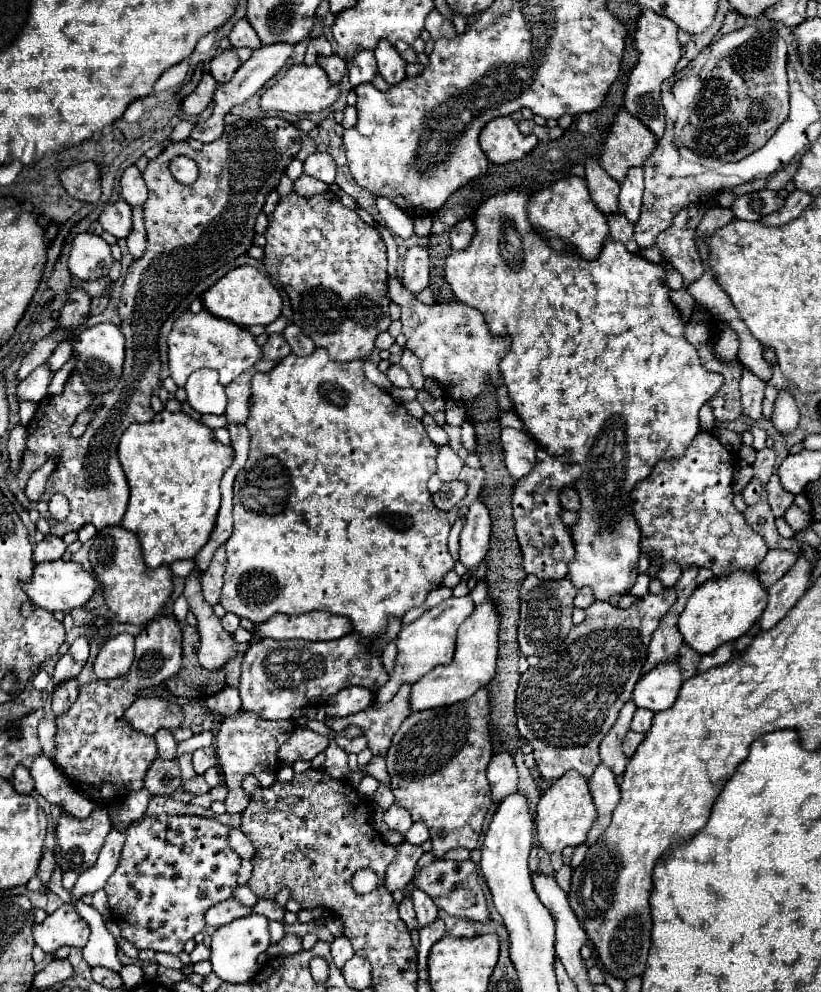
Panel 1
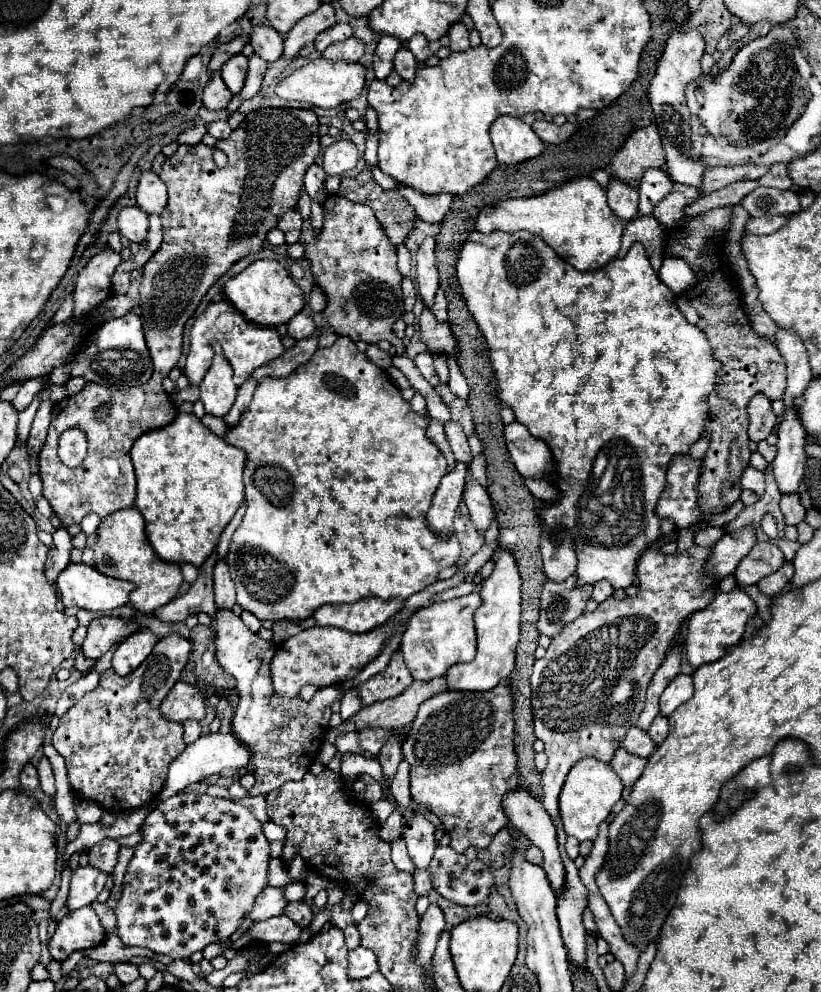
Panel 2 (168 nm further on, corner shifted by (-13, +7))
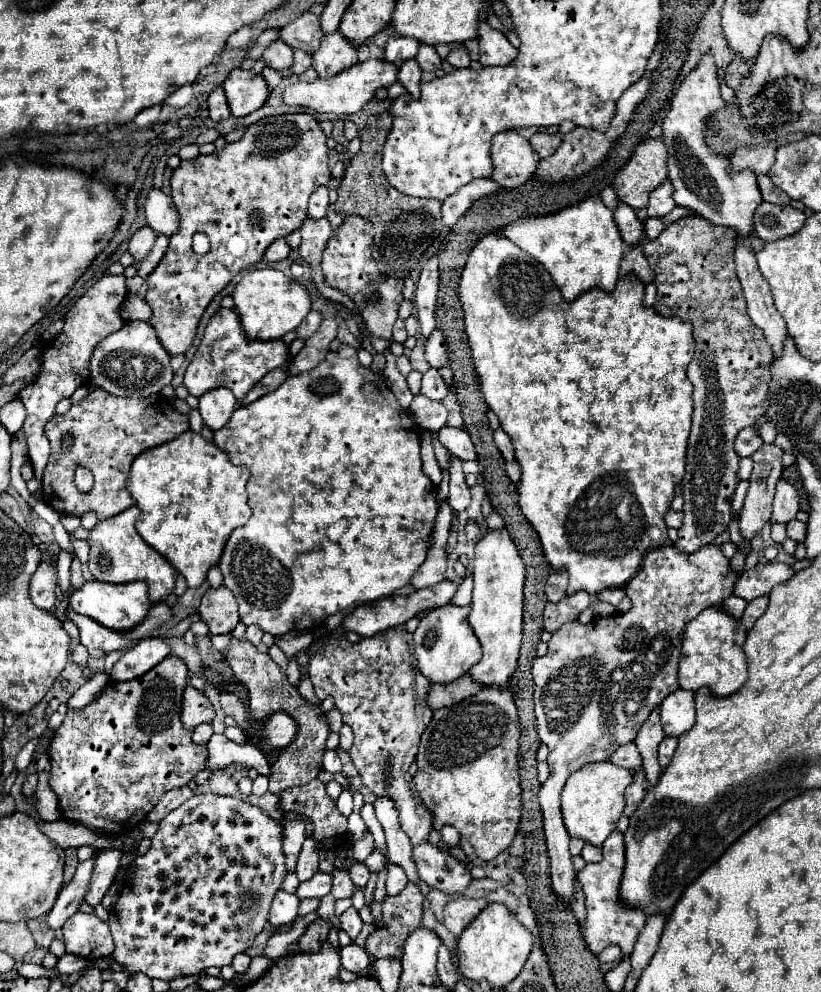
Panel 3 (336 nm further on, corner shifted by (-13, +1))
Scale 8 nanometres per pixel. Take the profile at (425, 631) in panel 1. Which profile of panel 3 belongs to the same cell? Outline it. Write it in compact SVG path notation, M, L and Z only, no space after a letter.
M446 604L442 608L430 610L418 624L414 632L414 656L418 660L418 670L430 682L454 682L454 678L464 676L482 656L480 642L468 624L470 606Z

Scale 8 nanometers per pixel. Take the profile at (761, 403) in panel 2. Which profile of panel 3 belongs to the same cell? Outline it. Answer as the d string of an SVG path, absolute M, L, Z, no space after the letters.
M746 428L746 430L742 430L742 432L738 434L738 438L736 438L736 442L734 442L734 450L736 450L736 454L738 454L740 458L750 458L762 444L764 444L764 442L762 442L760 434L758 434L754 428Z

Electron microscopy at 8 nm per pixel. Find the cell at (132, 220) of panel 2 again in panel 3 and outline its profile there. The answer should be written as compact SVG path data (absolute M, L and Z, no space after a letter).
M148 226L140 228L132 238L130 238L130 244L128 244L128 252L134 256L134 260L142 260L146 258L146 254L152 250L154 246L154 240L156 240L156 234L154 230L150 230Z

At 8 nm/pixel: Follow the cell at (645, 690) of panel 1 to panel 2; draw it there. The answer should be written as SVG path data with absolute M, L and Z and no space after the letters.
M678 674L660 696L660 714L670 716L680 704L684 704L692 698L692 692L694 692L692 678L686 674Z

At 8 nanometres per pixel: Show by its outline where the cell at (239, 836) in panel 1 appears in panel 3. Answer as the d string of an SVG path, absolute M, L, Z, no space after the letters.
M288 820L284 824L284 854L286 854L286 868L296 872L296 862L306 840L306 824L302 820Z

